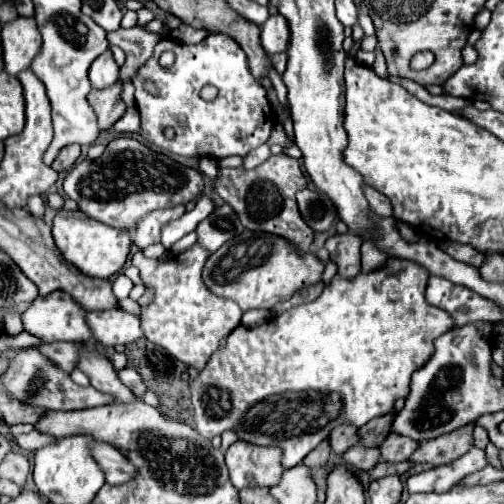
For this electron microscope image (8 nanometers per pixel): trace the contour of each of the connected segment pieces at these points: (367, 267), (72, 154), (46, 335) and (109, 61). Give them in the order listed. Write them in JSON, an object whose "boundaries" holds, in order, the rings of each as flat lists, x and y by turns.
{"boundaries":[[[365,241,365,243,361,245,361,271,363,271,363,273,369,273,369,271,373,271,373,269,383,267,387,259,389,259,389,257,387,257,383,251,379,251,375,245,371,245,369,241]],[[69,145,67,149,63,149,63,151,59,153,59,157,53,161,51,167,53,167,57,173,61,173,61,171,71,169,77,159,79,159,79,145]],[[55,291,47,297,37,297,21,315,23,331,41,339,53,341,91,341,91,331,85,323,85,309,71,297]],[[107,49,103,55,99,55,93,61,93,65,89,69,89,79,95,89,111,87,119,79,119,65,115,63,111,49]]]}

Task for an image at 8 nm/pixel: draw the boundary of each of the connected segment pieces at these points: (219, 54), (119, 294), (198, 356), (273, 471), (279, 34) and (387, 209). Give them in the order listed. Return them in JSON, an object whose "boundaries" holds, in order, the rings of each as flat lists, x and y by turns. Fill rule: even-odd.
{"boundaries":[[[207,35,197,45,185,45,169,37,161,39,151,61,135,75,133,85,137,109,141,113,139,133,143,139,175,155,211,157,217,161,229,155,245,157,249,151,263,145,275,127,275,113,267,101,267,91,251,75,243,49,227,35],[163,51,173,51,177,57,169,69,157,63],[145,81,151,81,159,93,147,93],[205,85,215,85,219,89,213,101,201,99,199,91],[167,127,175,131,173,139,165,137,163,131]],[[119,275,115,281,113,281,113,293,117,299,125,299,129,297,129,291,133,289,133,283,125,277,125,275]],[[193,245,185,253,169,257,165,261,147,259,141,251,133,255,133,265,141,271,143,283,155,289,153,303,141,311,141,329,145,337,199,371,209,361,211,353,219,349,219,341,241,323,243,315,243,311,235,307,233,301,215,297,209,289,205,289,201,269,207,257,209,253,203,253,199,245]],[[237,441,225,451,225,461,229,467,229,479,237,489,249,487,245,475,253,475,259,487,273,487,283,473,281,449,261,447,247,441]],[[271,15,263,25,261,25,261,43,269,55,287,51,289,47,289,25,283,15]],[[363,185,363,193,365,193,365,199,367,199,371,211,375,211,375,213,381,215,381,217,391,217,391,215,393,215,391,203,389,203,387,197,383,197,379,191,375,191,375,189,369,187,369,185]]]}

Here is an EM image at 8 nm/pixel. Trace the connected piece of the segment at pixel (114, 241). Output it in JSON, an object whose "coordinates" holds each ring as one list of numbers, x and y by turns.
{"coordinates":[[57,211,53,219,53,239,59,247,61,255,75,265,81,273,87,273,89,277,109,279,113,277,125,263,131,247,131,233,125,229,115,229,103,223,97,223,95,219,89,219,81,211]]}

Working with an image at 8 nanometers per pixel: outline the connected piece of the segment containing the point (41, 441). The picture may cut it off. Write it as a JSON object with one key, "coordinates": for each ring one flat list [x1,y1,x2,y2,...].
{"coordinates":[[37,429,29,431,29,433,23,433,23,435,11,435,11,441,21,449,21,451,31,451,35,453,35,449,43,449,51,443,57,441,57,437,51,437,47,433,41,433]]}

